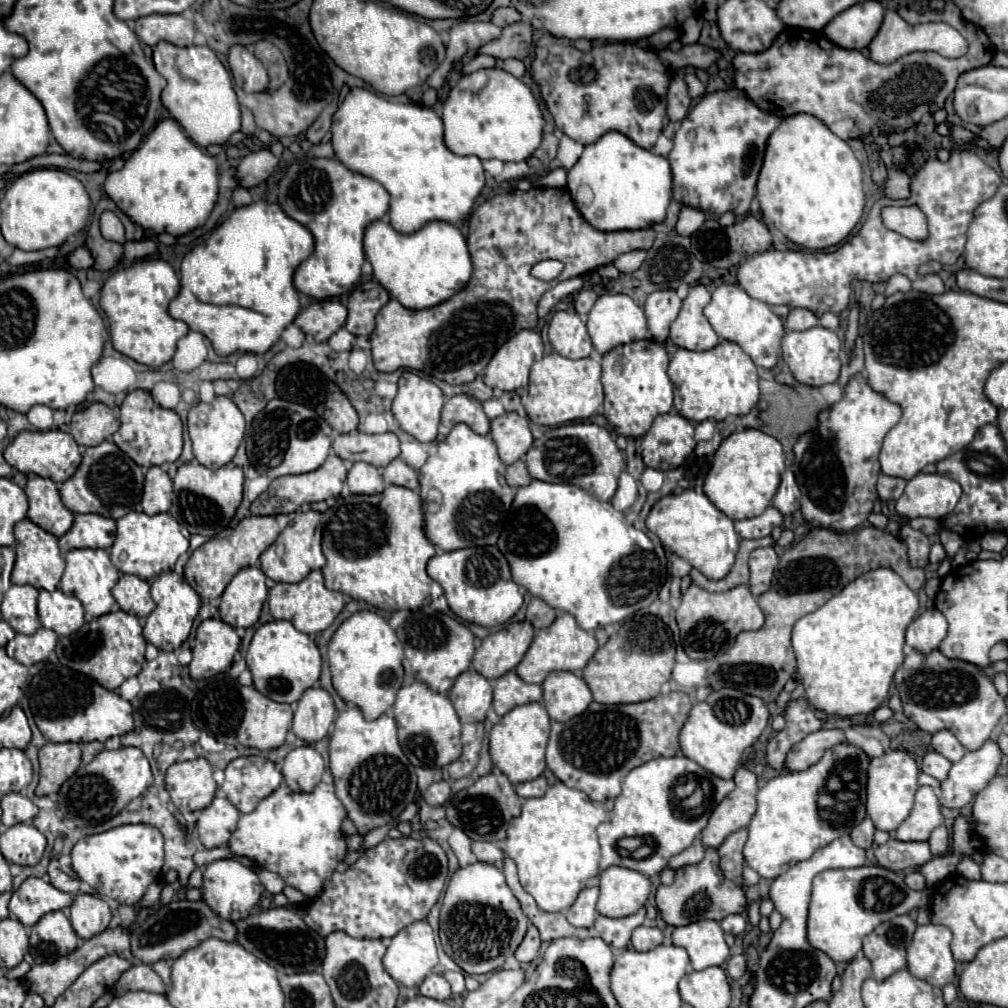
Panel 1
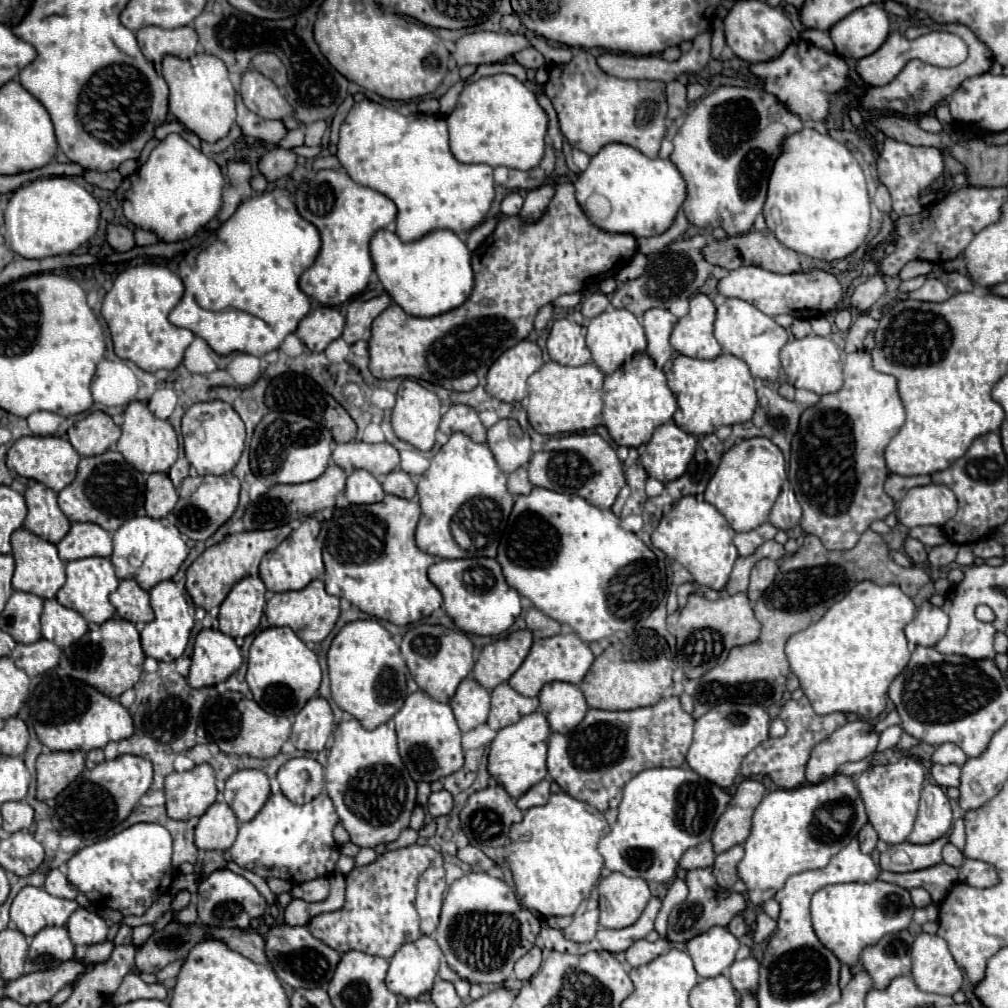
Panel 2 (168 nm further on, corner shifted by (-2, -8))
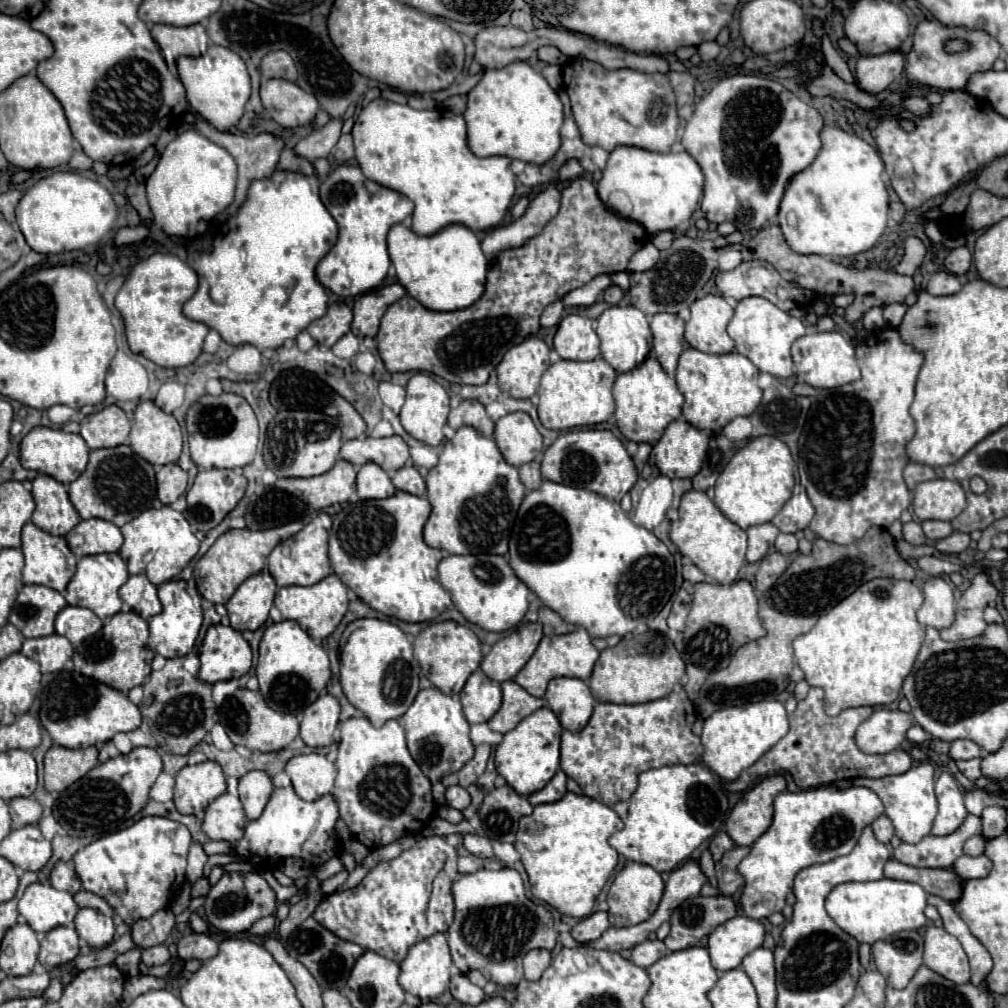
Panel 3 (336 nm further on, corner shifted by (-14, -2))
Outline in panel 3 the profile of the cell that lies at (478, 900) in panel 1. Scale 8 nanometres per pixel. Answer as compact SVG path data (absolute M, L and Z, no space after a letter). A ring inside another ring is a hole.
M479 869L471 875L461 875L453 883L453 897L455 897L455 921L449 927L449 947L453 963L463 971L477 969L485 979L501 985L501 987L515 987L523 979L523 957L531 949L553 949L555 947L555 929L553 929L553 915L543 905L535 905L527 899L523 879L515 869Z

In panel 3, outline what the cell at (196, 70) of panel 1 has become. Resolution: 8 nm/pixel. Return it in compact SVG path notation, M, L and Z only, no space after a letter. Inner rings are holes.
M215 45L215 49L209 49L209 53L201 57L179 57L177 59L177 71L179 79L187 89L187 101L189 105L215 129L219 131L231 131L239 119L243 117L245 103L251 95L251 81L247 67L239 55L235 55L227 47Z

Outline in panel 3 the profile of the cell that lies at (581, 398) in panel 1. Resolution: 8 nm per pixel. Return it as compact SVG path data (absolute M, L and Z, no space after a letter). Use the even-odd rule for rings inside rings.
M597 357L597 359L593 359L593 361L565 361L565 359L561 359L561 361L557 361L557 363L553 363L545 373L543 373L543 377L541 377L541 385L539 385L539 419L541 419L541 423L543 423L543 427L547 427L547 429L557 429L557 431L563 431L563 429L571 429L571 427L583 427L590 425L597 425L603 422L614 422L616 424L615 419L615 400L613 400L613 395L611 395L611 389L613 389L613 385L615 383L615 377L617 377L617 373L615 373L615 369L603 359L603 357Z

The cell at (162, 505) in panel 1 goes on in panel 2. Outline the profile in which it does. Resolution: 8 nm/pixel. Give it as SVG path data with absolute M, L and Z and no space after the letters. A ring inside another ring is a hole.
M151 473L145 491L145 511L153 519L167 517L177 503L177 489L165 473Z

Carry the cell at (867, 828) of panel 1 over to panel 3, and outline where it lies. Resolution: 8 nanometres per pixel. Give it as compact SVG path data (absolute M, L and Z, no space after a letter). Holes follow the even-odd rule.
M885 815L877 817L877 819L871 823L871 829L873 829L877 841L881 841L881 843L885 843L885 845L887 845L887 843L891 841L891 837L893 837L893 823L891 823L889 817L885 817Z

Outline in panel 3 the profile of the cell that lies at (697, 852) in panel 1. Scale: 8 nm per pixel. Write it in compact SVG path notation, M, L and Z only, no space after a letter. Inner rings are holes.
M719 831L719 833L711 839L711 843L709 843L709 851L711 851L711 855L713 855L713 861L719 863L719 859L723 857L723 853L729 851L733 845L735 845L735 843L731 841L731 837L729 837L725 831Z

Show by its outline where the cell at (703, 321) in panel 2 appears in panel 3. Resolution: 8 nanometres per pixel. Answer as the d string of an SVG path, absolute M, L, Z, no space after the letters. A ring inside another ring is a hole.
M705 295L691 305L691 319L685 325L685 339L703 353L731 353L733 339L727 335L727 323L733 307L721 295Z

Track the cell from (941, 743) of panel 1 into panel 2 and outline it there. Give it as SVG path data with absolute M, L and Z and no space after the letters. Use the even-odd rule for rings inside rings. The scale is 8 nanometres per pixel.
M943 743L935 749L933 753L933 763L941 763L941 765L949 765L949 763L955 763L955 765L963 765L967 761L967 755L953 743Z

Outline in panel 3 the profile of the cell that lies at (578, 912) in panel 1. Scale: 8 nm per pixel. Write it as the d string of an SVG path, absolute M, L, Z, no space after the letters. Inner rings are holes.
M595 911L593 915L581 919L581 921L571 929L571 935L573 935L573 939L577 939L579 943L587 943L587 941L599 939L607 927L609 927L607 913L605 913L605 911Z

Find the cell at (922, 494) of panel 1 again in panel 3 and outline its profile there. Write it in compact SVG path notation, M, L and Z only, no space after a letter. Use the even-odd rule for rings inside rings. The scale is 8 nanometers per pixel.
M933 479L919 483L913 491L913 511L919 521L953 521L965 507L965 491L957 481Z

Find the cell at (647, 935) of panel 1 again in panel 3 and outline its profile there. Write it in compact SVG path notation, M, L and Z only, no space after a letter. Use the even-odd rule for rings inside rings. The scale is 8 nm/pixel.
M647 939L647 941L639 943L637 947L633 947L633 951L631 951L631 961L633 961L635 965L647 969L647 967L651 967L651 963L655 963L655 961L661 959L661 957L665 957L667 953L669 953L669 951L667 951L667 947L665 947L663 941L659 941L659 939L653 939L653 941Z

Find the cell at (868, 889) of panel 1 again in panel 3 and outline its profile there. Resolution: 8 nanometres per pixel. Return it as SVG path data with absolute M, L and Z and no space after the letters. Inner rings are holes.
M887 877L867 883L841 883L825 899L825 909L829 917L853 939L869 945L905 929L921 929L927 923L923 915L925 907L927 893L923 887L919 887L917 883Z

